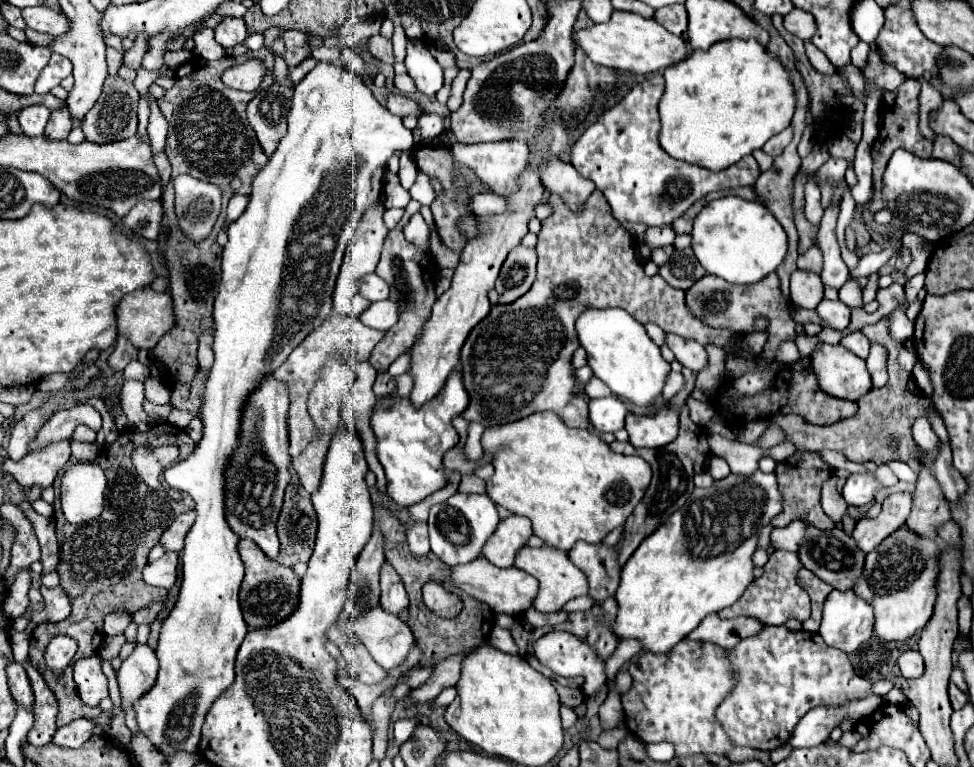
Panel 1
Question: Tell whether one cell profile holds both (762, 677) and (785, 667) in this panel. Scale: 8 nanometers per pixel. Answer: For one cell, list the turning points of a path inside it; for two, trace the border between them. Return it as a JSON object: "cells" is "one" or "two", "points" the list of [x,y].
{"cells":"one","points":[[773,670]]}

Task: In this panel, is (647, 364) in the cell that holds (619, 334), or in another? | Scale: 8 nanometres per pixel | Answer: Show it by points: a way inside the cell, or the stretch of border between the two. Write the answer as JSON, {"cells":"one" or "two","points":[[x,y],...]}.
{"cells":"one","points":[[625,349]]}

